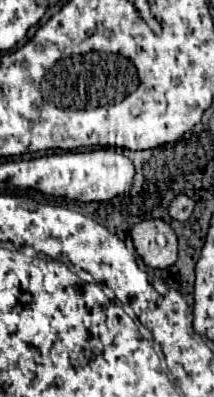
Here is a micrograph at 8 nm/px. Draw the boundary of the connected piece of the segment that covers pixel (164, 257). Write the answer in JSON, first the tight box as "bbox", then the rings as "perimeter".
{"bbox":[131,220,177,270],"perimeter":[[[143,220],[133,226],[131,238],[147,266],[165,270],[177,262],[177,234],[167,222]]]}

